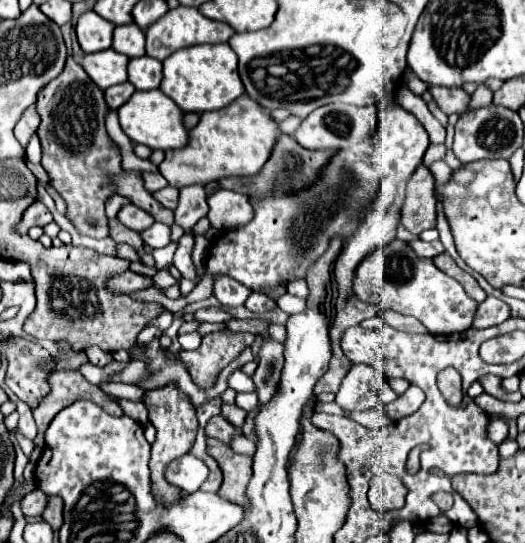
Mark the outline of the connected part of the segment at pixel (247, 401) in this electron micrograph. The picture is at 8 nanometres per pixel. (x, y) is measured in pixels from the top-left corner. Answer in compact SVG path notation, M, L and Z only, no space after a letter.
M241 393L241 395L237 395L237 401L235 401L241 409L245 409L245 411L253 411L253 409L257 409L257 405L259 405L259 399L257 399L257 395L255 393Z

